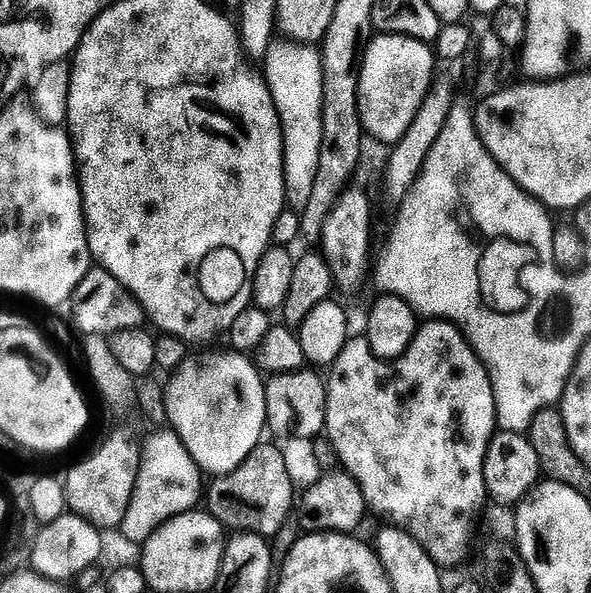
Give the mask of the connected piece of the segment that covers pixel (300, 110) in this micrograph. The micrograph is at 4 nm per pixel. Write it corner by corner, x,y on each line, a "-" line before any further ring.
286,45
278,51
272,49
267,52
265,66
265,78
267,80
267,88
271,90
271,96
275,102
275,108
279,110
279,125
283,129
283,176
287,182
287,202
292,208
302,209
307,206
309,197
313,193
313,185
315,184
315,171
319,167
319,150
321,149
321,141
323,140
323,57
322,54
314,46
311,45

